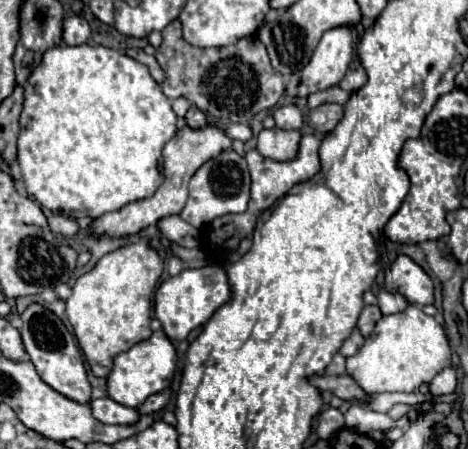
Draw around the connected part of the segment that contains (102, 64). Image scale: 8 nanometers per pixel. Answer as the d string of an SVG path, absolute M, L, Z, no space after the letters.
M60 44L44 52L24 90L18 162L26 192L44 208L66 212L70 218L98 218L128 202L152 196L162 184L162 148L176 134L176 114L170 98L164 96L144 64L106 46Z

